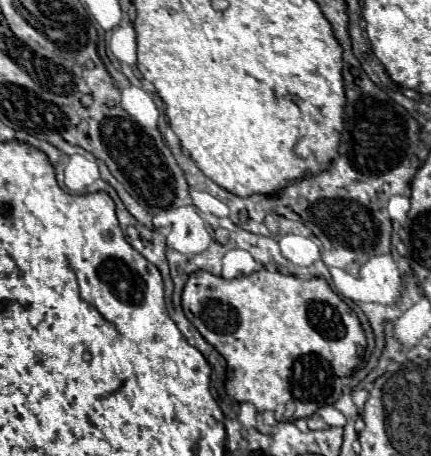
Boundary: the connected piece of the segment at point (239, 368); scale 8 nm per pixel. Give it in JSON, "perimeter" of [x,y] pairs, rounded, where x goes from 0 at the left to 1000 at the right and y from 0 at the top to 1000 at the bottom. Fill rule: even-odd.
{"perimeter":[[[640,577],[541,614],[471,592],[448,596],[425,632],[420,667],[443,711],[527,789],[527,864],[550,882],[587,886],[601,904],[629,899],[647,925],[657,921],[671,877],[689,886],[684,917],[717,917],[740,895],[777,886],[796,860],[796,833],[814,825],[852,763],[828,689],[768,636],[754,610],[703,614],[657,596]]]}

